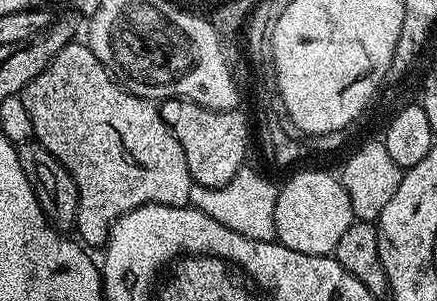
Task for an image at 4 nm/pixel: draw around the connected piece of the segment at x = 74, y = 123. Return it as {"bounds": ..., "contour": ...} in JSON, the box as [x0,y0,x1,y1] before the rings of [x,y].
{"bounds":[20,41,192,248],"contour":[[[75,41],[68,44],[64,49],[60,49],[60,53],[56,53],[54,60],[44,69],[44,73],[40,73],[35,77],[20,94],[24,101],[24,109],[28,109],[28,117],[32,117],[34,139],[42,143],[44,149],[48,149],[48,153],[52,153],[52,157],[56,157],[56,161],[60,161],[60,165],[64,165],[64,169],[68,169],[72,181],[76,183],[78,208],[74,218],[74,227],[76,232],[78,231],[79,236],[77,235],[77,238],[87,248],[101,248],[106,240],[109,239],[110,230],[113,229],[114,222],[120,217],[124,217],[129,211],[136,210],[137,207],[143,207],[149,203],[159,203],[169,207],[185,207],[189,204],[192,180],[190,178],[190,170],[188,169],[188,161],[184,161],[184,149],[180,149],[180,141],[171,133],[168,125],[162,119],[161,110],[151,100],[141,99],[138,95],[133,95],[132,92],[126,90],[107,71],[106,66],[96,57],[96,53],[92,53],[92,49],[85,42]]]}

